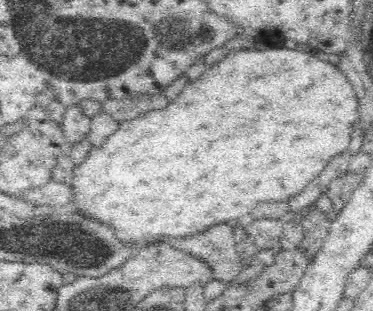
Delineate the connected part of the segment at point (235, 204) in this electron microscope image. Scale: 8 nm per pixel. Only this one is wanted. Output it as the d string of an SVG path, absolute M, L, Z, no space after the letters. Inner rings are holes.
M288 44L284 48L270 48L265 50L238 50L223 54L216 64L211 64L196 80L188 81L182 92L177 94L170 104L163 108L149 109L139 116L129 118L119 122L110 136L105 137L104 144L94 144L88 150L88 156L80 160L82 164L75 164L72 168L72 178L70 178L70 190L72 190L72 204L76 210L94 222L100 222L102 226L114 228L114 236L130 247L133 254L148 246L150 243L165 242L168 238L189 237L198 234L204 228L212 224L222 224L226 220L240 218L248 212L258 202L266 200L288 200L290 196L298 194L304 190L304 186L316 178L316 172L322 172L322 168L330 162L332 156L342 152L348 142L350 142L350 126L356 120L356 96L348 80L344 80L342 72L338 72L335 64L318 60L314 51L302 46L291 46Z

